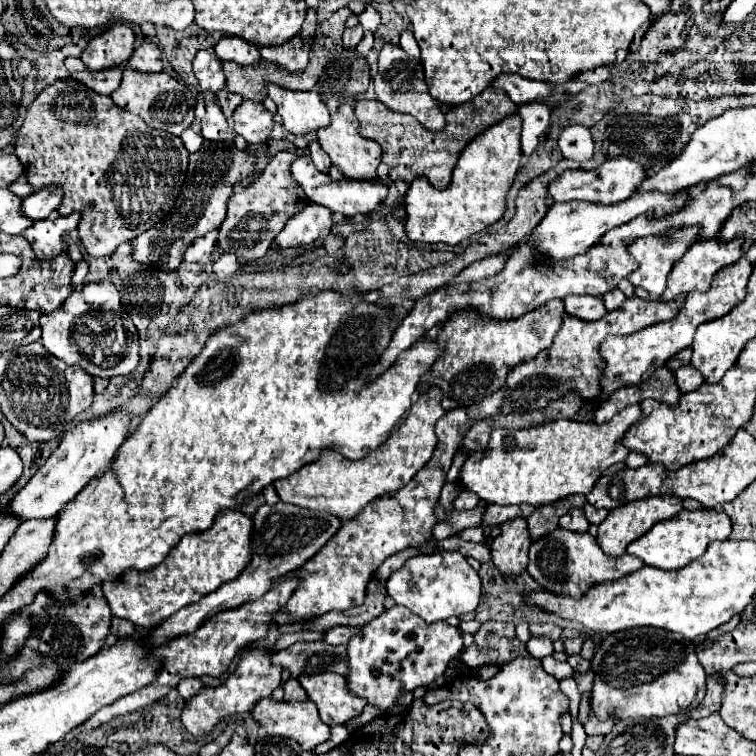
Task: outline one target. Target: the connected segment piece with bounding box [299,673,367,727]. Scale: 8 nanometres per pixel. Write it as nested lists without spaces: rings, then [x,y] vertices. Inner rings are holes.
[[[337,673],[299,675],[299,683],[307,697],[317,705],[321,719],[331,727],[357,717],[367,705],[363,697],[357,697],[347,689],[347,679]]]

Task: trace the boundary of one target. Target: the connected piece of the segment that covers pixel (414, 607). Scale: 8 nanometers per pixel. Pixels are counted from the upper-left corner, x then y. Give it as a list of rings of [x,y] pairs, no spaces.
[[[437,551],[433,555],[419,555],[409,559],[387,581],[389,597],[397,605],[417,613],[423,621],[443,621],[453,615],[465,615],[477,609],[481,595],[481,581],[477,571],[457,551]]]

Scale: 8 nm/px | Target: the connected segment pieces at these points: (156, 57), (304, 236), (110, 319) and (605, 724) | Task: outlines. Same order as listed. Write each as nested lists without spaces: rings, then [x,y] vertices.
[[[143,41],[139,47],[135,47],[131,59],[127,61],[127,67],[135,69],[135,71],[143,71],[143,73],[161,71],[163,69],[161,49],[151,41]]]
[[[309,203],[303,211],[293,215],[283,231],[277,235],[277,247],[295,247],[295,245],[313,245],[313,241],[321,235],[323,229],[333,225],[331,209],[323,205]]]
[[[101,281],[101,283],[87,283],[81,291],[73,291],[71,299],[63,303],[63,307],[51,315],[41,315],[41,343],[43,347],[55,355],[57,359],[83,367],[93,377],[115,377],[115,375],[127,375],[131,373],[139,363],[139,343],[137,343],[137,329],[129,315],[121,307],[119,291],[113,283]]]
[[[589,713],[587,721],[585,721],[585,731],[587,731],[587,735],[607,735],[607,733],[611,733],[615,721],[617,721],[615,717],[607,717],[605,721],[601,721],[597,715]]]

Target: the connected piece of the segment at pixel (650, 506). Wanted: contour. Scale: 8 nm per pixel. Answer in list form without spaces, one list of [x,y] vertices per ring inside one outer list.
[[[653,495],[653,497],[647,497],[647,499],[639,499],[635,503],[627,503],[623,507],[617,507],[615,511],[609,511],[609,515],[605,517],[603,523],[599,523],[597,543],[611,557],[623,555],[629,543],[633,543],[635,539],[645,535],[655,523],[675,517],[681,509],[683,509],[681,499],[675,497],[675,495]]]

